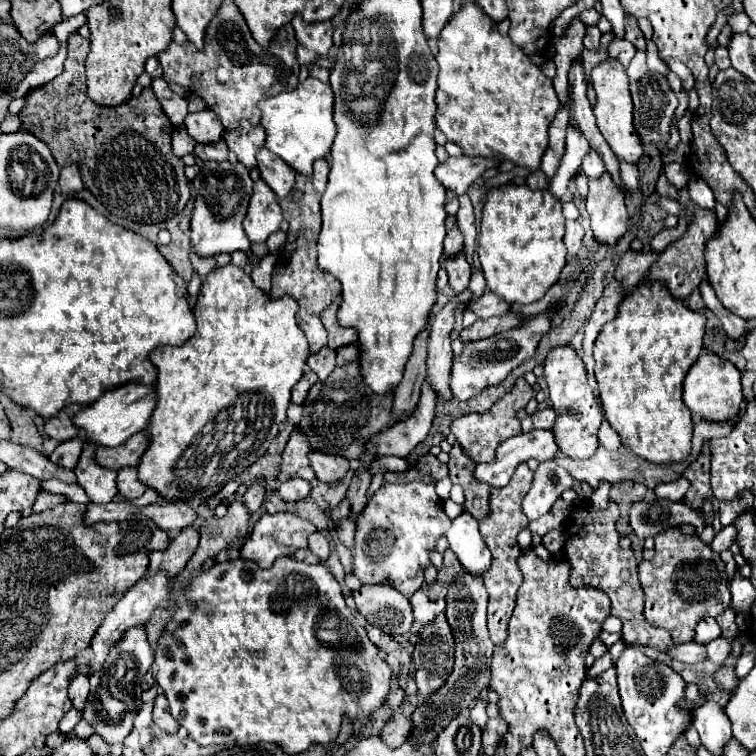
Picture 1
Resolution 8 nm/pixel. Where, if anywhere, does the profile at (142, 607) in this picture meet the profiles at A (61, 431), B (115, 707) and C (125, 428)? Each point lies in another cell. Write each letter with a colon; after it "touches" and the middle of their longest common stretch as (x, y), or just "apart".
A: apart
B: touches (114, 644)
C: apart

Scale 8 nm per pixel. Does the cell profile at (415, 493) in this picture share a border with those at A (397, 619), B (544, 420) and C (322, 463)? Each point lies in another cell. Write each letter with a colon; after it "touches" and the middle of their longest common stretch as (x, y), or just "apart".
A: touches (390, 585)
B: apart
C: apart

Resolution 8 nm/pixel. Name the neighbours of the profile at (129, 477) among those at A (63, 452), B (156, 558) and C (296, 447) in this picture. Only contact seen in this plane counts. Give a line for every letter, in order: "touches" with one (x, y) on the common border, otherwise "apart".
A: apart
B: apart
C: apart

